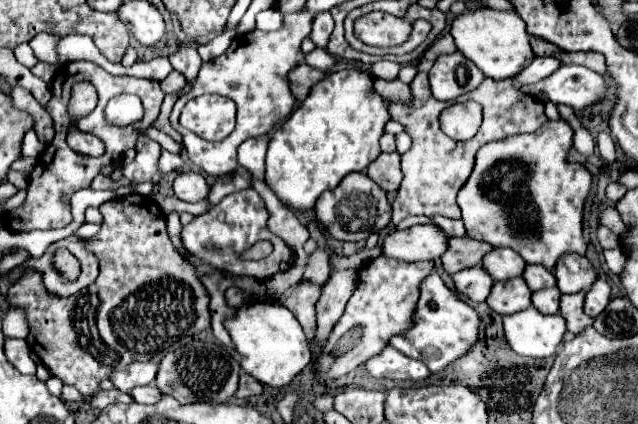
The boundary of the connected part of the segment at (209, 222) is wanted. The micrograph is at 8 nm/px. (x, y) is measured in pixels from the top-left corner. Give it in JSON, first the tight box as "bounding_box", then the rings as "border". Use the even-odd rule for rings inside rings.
{"bounding_box":[181,188,293,280],"border":[[[245,188],[243,192],[233,192],[231,196],[225,196],[215,208],[211,208],[209,212],[197,216],[191,224],[183,226],[181,238],[183,238],[183,246],[197,256],[199,260],[211,264],[213,268],[227,272],[231,276],[251,276],[255,280],[265,280],[271,278],[277,272],[287,272],[293,266],[293,250],[277,236],[273,236],[267,230],[267,210],[265,210],[265,202],[263,198],[253,190],[253,188]],[[257,240],[269,240],[273,244],[273,252],[263,258],[263,260],[241,260],[241,252],[247,250],[249,246],[253,246]],[[205,244],[213,244],[215,250],[207,250]]]}

